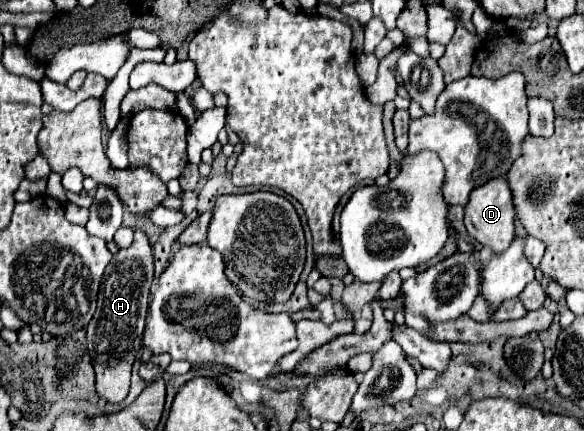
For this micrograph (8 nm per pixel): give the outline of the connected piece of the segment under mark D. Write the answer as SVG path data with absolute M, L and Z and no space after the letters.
M492 178L484 186L472 190L470 202L464 208L464 226L478 244L490 248L494 254L504 252L514 238L514 220L516 212L512 204L512 190L506 178Z

